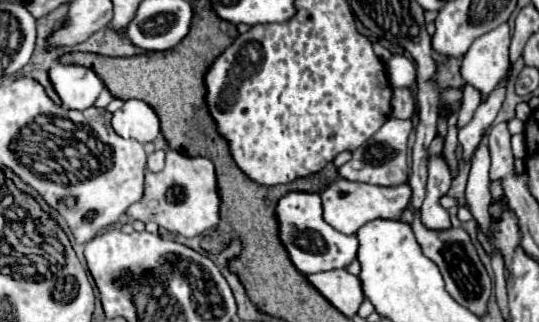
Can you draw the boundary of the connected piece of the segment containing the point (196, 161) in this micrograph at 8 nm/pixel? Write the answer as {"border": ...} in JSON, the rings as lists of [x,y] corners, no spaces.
{"border":[[[167,151],[165,169],[145,175],[145,193],[141,201],[127,209],[127,215],[139,221],[155,221],[159,227],[195,237],[219,223],[219,195],[213,163],[205,157],[185,157],[177,151]]]}

